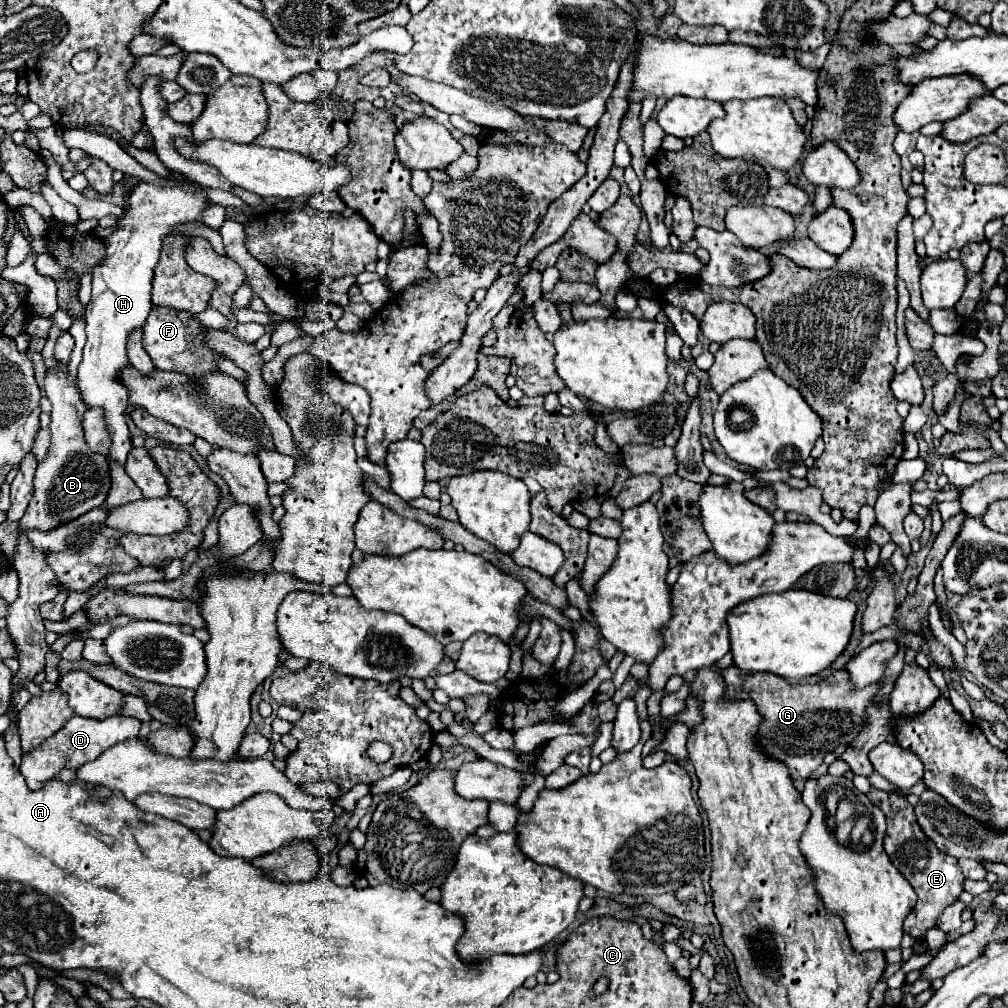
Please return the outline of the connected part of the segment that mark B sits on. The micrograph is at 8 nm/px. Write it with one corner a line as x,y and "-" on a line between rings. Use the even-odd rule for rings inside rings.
68,331
62,332
54,349
54,359
58,361
58,369
46,371
46,397
52,401
52,439
46,459
38,465
34,477
34,497
28,503
24,517
18,521
22,531
38,529
38,531
52,531
60,525
66,525
80,515
102,507
110,489
110,469
104,455
90,453
90,447
84,441
82,419
88,409
84,403
76,381
68,379
68,361
74,349
74,339

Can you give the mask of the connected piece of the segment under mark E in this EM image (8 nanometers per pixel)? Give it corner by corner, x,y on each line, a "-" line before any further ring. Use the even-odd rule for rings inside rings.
870,789
866,795
886,815
888,827
886,827
886,835
884,835
884,851
888,853
892,865
908,879
908,883
914,887
914,891
918,895
916,907
904,919
904,931
910,933
914,939
924,939
926,929
934,927
938,915
948,905
952,905
958,899
958,895
962,893
964,875
962,875
958,861
954,857
940,853
936,849
936,845
932,845
932,841
928,841
928,837
924,835
924,831
920,829
920,825
916,821
914,807
908,803
906,795
884,793
878,789

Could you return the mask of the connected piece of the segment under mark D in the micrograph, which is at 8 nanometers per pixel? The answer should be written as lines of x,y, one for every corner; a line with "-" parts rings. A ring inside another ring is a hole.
72,717
70,721
64,723
60,731
54,733
54,737
48,737
40,747
36,747
30,753
22,753
22,763
20,763
20,773
24,775
26,783
30,789
40,789
48,779
54,779
60,769
70,767
70,769
80,769
84,763
100,757
106,749
112,745
138,737
142,723
132,719
132,717
108,717
104,721
92,721
86,717

